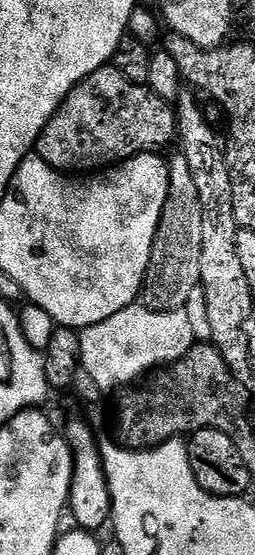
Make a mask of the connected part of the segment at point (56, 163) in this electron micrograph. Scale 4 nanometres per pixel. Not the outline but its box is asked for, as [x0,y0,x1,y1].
[37,65,178,172]

